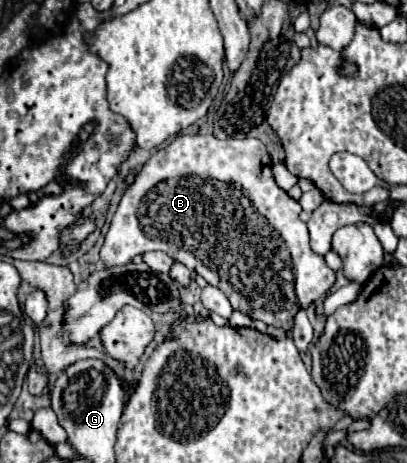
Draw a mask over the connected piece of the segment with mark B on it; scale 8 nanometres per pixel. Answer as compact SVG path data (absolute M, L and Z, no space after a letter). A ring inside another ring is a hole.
M182 135L158 149L126 189L112 217L100 257L106 267L114 267L148 251L164 251L174 261L202 275L210 285L222 289L232 309L290 331L294 315L324 297L336 281L336 271L326 265L322 255L312 251L300 211L300 203L276 185L270 155L260 139L220 141L214 135Z

